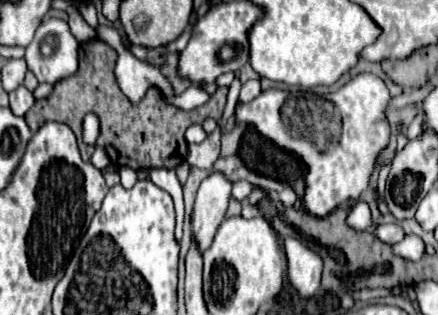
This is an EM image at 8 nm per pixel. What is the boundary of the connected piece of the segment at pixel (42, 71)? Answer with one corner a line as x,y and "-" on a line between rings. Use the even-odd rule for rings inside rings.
48,19
38,27
34,41
26,47
24,59
28,63
28,69
36,75
40,83
56,83
76,73
78,51
80,51
80,43
72,35
68,23
62,19
-
46,35
54,35
58,39
56,51
48,57
44,57
40,51
40,43

